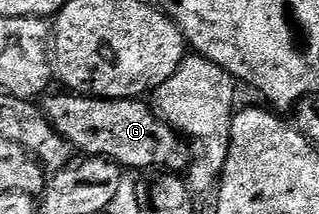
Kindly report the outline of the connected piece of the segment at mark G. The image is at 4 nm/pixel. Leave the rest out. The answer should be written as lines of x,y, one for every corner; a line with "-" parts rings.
59,91
56,97
47,95
42,98
41,108
49,123
71,144
72,150
88,157
107,157
116,161
124,170
143,169
142,171
166,171
182,174
193,160
193,149
190,144
170,125
163,120
154,108
143,99
117,99
110,101
104,97
85,97
70,91

